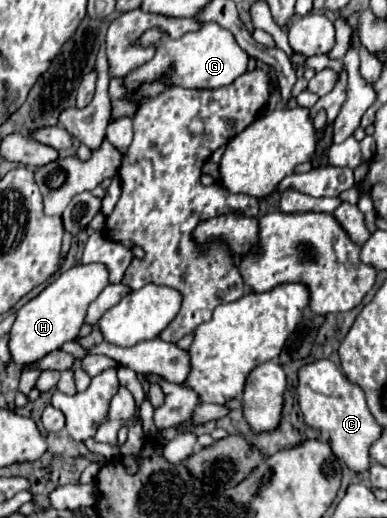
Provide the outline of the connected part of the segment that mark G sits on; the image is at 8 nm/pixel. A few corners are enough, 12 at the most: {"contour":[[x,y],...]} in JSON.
{"contour":[[216,23],[180,39],[148,29],[156,55],[124,77],[128,97],[162,81],[218,89],[246,71],[248,55]]}

